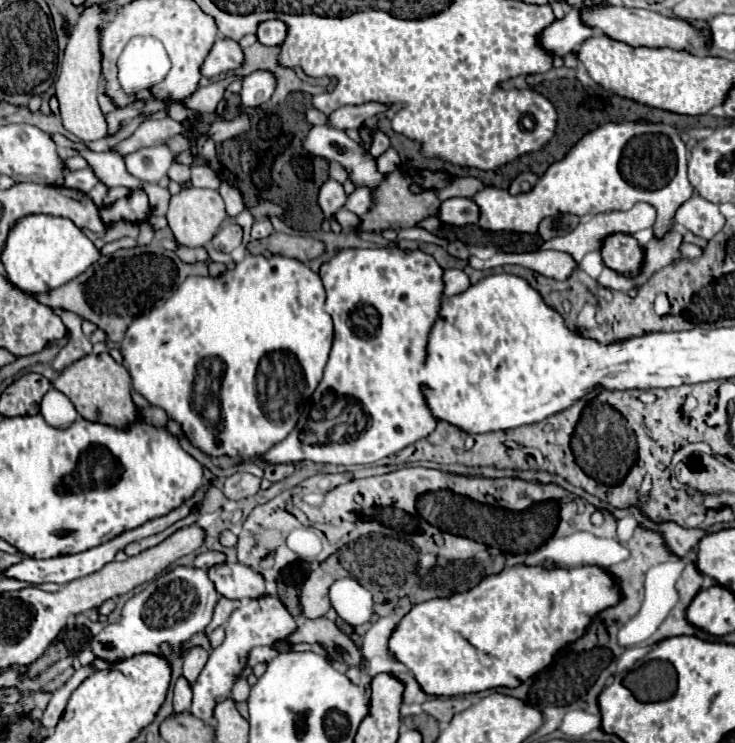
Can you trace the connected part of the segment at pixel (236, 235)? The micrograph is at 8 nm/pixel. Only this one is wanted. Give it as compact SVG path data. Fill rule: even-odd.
M226 223L222 225L216 235L212 237L210 245L218 251L224 251L224 253L232 253L238 245L242 243L242 227L236 225L236 223Z

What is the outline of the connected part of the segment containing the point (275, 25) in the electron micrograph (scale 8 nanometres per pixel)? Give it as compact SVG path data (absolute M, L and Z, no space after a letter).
M278 19L264 21L258 27L258 41L264 45L282 45L286 35L288 35L288 27L284 21L278 21Z

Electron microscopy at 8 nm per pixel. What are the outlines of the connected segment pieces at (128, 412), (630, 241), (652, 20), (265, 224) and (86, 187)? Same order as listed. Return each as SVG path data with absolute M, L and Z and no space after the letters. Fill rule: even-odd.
M108 353L100 355L88 355L74 365L66 367L54 381L52 385L62 391L76 407L76 411L94 423L104 423L104 425L118 425L126 429L130 423L138 419L138 409L132 401L130 395L130 373L124 365L116 363Z
M614 233L604 237L600 255L606 267L626 275L636 275L644 257L640 243L624 233Z
M608 5L606 9L594 9L594 13L586 13L586 21L590 21L590 25L598 27L608 37L614 37L616 41L622 41L632 47L650 47L650 49L668 47L674 51L700 53L700 51L708 51L708 45L712 41L712 33L708 29L696 29L692 23L684 19L666 17L648 9L626 9L626 7Z
M264 217L264 219L260 219L260 221L254 221L254 225L252 225L252 239L268 237L272 231L274 231L274 227L272 227L270 219Z
M84 167L80 171L70 171L70 177L66 177L64 187L88 193L96 183L100 183L100 179L94 175L94 171L90 167Z

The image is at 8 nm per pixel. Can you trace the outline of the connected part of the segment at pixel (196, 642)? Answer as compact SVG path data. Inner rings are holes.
M204 632L194 635L190 640L185 643L186 650L183 654L185 654L189 649L194 646L201 646L208 651L212 650L208 636Z

